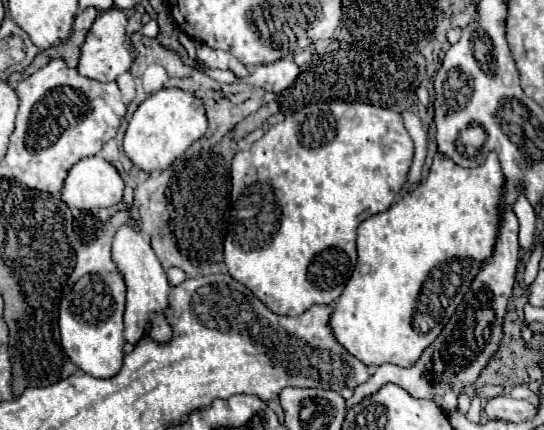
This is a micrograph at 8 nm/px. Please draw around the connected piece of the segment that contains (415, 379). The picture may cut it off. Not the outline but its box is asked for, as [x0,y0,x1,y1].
[347,211,519,413]

